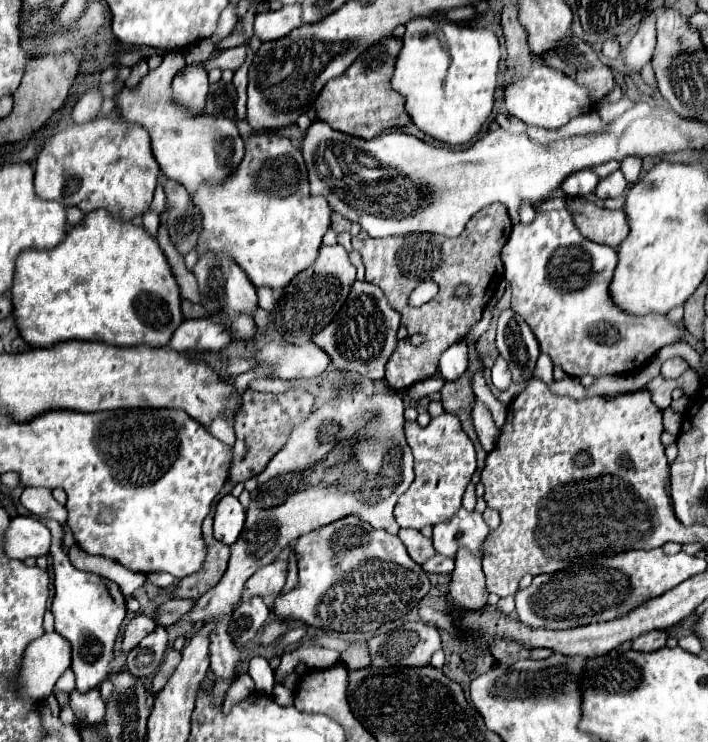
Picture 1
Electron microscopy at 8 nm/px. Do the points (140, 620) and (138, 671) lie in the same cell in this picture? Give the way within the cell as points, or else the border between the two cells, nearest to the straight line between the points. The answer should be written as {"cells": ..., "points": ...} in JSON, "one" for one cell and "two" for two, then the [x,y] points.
{"cells":"two","points":[[128,654],[147,635],[149,635],[149,633],[152,633],[155,630],[156,624]]}

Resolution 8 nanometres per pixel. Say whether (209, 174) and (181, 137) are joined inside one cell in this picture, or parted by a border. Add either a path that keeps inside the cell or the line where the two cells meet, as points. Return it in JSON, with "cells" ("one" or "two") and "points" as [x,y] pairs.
{"cells":"one","points":[[205,149]]}

